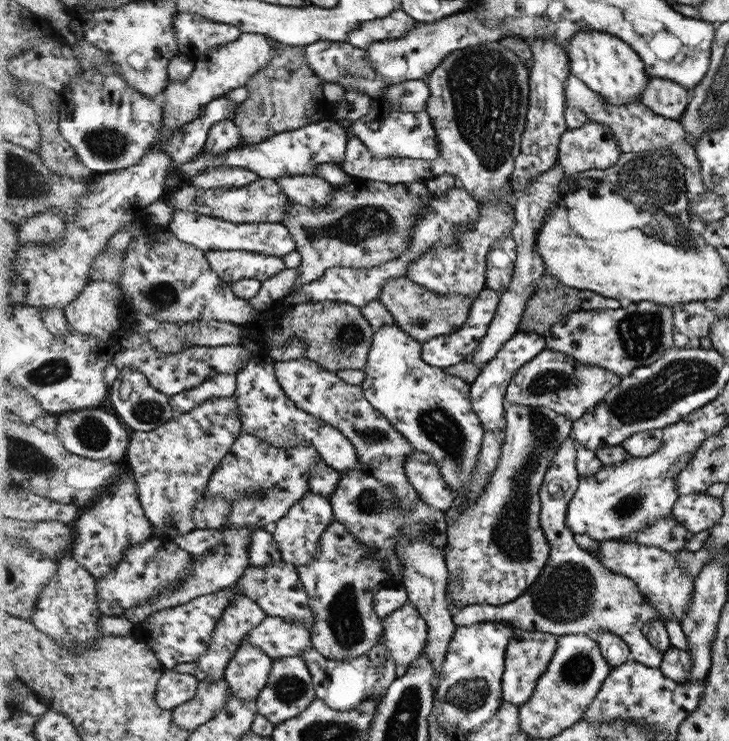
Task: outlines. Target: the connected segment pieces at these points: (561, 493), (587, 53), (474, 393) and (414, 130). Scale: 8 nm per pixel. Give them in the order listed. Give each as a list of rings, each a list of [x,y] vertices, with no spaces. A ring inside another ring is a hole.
[[[570,436],[562,442],[555,460],[540,486],[540,526],[551,546],[551,556],[535,585],[516,601],[508,605],[471,605],[453,616],[456,627],[471,626],[494,621],[509,624],[512,628],[564,636],[584,634],[597,637],[601,632],[612,632],[623,638],[630,650],[630,660],[659,668],[665,660],[665,651],[656,650],[642,634],[644,624],[660,620],[648,598],[636,583],[627,576],[608,570],[599,559],[574,541],[568,529],[568,506],[579,488],[578,455],[575,440]]]
[[[578,31],[567,43],[571,74],[580,78],[590,90],[602,95],[612,105],[624,105],[638,101],[647,88],[641,55],[623,39],[606,31]]]
[[[519,332],[515,333],[515,336],[510,341],[505,342],[504,346],[496,353],[496,356],[491,361],[486,363],[486,367],[482,369],[482,372],[478,375],[476,380],[471,383],[471,402],[474,406],[474,412],[479,416],[479,419],[483,423],[483,429],[486,432],[498,432],[500,434],[500,444],[505,442],[505,433],[502,432],[504,429],[504,418],[505,418],[505,406],[504,400],[506,398],[507,386],[514,380],[515,374],[520,368],[523,368],[527,362],[532,361],[532,358],[542,353],[547,348],[547,339],[543,335],[536,332]]]
[[[373,98],[368,114],[352,123],[352,134],[372,151],[376,159],[398,157],[431,160],[441,156],[437,132],[425,108],[418,112],[404,112],[390,108],[388,101],[382,98]]]

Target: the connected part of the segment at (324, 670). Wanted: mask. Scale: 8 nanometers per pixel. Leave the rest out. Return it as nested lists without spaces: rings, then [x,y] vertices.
[[[381,635],[381,642],[373,647],[368,654],[351,660],[328,660],[323,658],[318,651],[307,651],[302,654],[304,661],[307,662],[309,671],[314,679],[315,695],[320,700],[328,703],[334,710],[350,711],[362,702],[367,702],[370,698],[382,698],[387,694],[392,682],[397,680],[397,663],[391,658],[385,648],[385,639]]]

